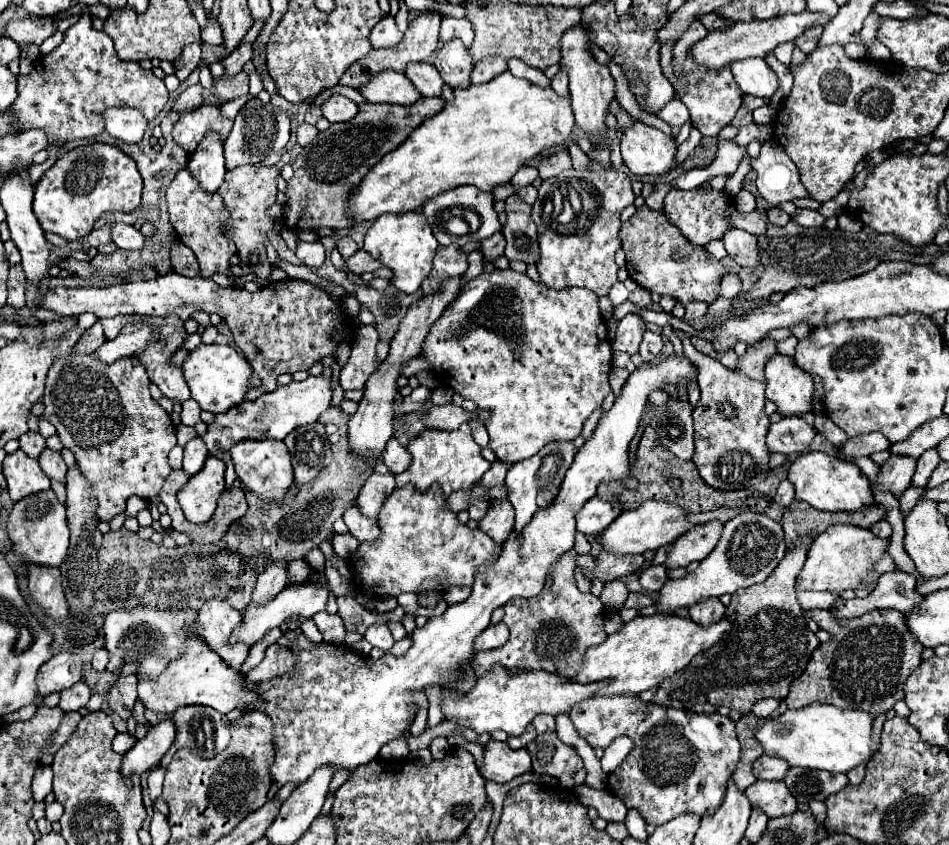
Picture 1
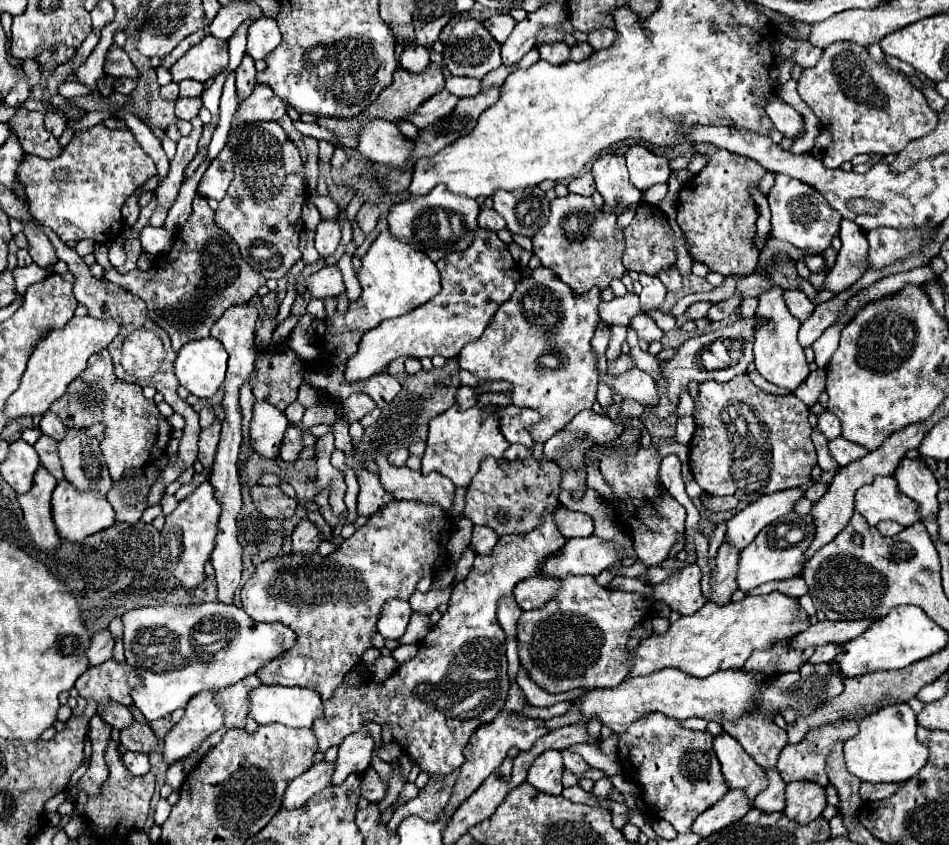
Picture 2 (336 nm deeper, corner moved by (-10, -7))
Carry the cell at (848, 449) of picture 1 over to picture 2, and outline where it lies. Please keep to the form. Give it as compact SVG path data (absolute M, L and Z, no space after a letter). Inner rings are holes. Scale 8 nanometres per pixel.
M836 437L836 439L828 441L828 451L830 451L832 459L834 459L840 467L844 467L844 465L848 465L848 463L852 463L852 461L856 461L856 459L860 459L860 457L864 457L864 455L868 453L866 449L862 449L862 447L856 445L856 443L846 441L844 437Z

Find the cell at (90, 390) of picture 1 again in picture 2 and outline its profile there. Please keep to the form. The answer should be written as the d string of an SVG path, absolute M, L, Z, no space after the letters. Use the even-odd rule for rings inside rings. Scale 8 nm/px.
M106 349L90 357L88 367L68 385L66 393L50 405L50 411L56 413L66 427L90 427L98 421L106 425L100 447L114 481L120 481L128 469L142 469L154 463L154 459L164 453L172 433L172 427L156 409L156 403L142 395L142 387L124 383L114 375L114 365Z

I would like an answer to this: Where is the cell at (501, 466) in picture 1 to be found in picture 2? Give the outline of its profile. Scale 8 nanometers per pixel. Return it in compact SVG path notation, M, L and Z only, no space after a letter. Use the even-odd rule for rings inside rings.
M510 445L508 451L504 453L504 459L514 461L514 459L526 459L532 455L532 449L528 449L526 445Z

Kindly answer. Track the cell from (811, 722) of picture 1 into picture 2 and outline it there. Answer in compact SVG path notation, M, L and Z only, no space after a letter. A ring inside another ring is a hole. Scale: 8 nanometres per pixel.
M908 703L880 709L860 721L860 733L846 741L846 765L852 775L868 783L896 783L914 777L928 761L928 747L916 739L916 715Z

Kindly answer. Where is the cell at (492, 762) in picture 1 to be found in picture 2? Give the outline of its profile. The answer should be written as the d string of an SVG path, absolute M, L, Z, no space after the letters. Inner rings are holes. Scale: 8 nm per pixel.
M544 751L528 771L528 783L548 795L562 793L562 753L560 751Z

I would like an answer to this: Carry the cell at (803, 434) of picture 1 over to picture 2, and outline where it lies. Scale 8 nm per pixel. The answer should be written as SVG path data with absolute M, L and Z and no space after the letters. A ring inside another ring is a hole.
M824 411L822 415L818 415L818 429L826 435L826 439L834 439L834 437L840 437L840 421L838 417L834 417L832 413Z

